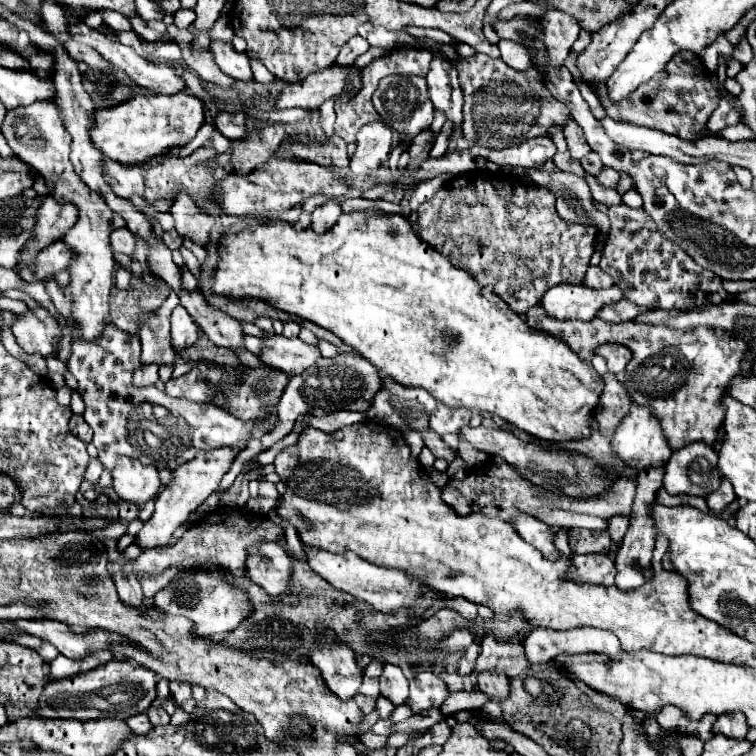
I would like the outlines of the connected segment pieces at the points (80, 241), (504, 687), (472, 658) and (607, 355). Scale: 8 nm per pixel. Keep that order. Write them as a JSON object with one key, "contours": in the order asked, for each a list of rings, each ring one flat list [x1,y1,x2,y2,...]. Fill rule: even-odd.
{"contours":[[[40,100,28,106,20,106,8,110,2,122,2,134,8,146,18,154,20,160,32,164,34,172,46,180,50,196,60,202,70,202,78,208,76,226,64,236,64,242,70,246,78,258,70,266,70,284,66,292,74,296,74,340,98,340,102,336,102,328,106,328,106,320,110,316,110,288,114,284,114,256,110,256,110,232,126,226,126,222,108,208,102,196,90,190,82,178,74,172,70,162,70,146,72,136,68,134,64,120,60,116,60,108,52,100]],[[502,672,478,674,478,688,494,702,504,702,510,696,510,682]],[[475,642,466,649,463,657,458,663,458,674,460,674,460,676,469,675,474,671,476,659,480,654,480,651,480,645]],[[602,344,596,348,596,354,606,360,608,370,614,374,622,372,630,360,630,350,626,346,620,346,620,344]]]}

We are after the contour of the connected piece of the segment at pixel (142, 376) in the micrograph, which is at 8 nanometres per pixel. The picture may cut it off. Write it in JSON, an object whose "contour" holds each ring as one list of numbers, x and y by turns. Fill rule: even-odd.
{"contour":[[156,364,140,366,134,372,134,384,138,384,138,386,150,386,150,384,156,384,156,382,158,382,158,366]]}

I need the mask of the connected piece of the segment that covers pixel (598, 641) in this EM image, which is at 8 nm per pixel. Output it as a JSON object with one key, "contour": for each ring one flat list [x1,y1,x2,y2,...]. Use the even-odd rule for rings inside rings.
{"contour":[[536,628,522,640,522,648,526,652,526,660,530,666,544,664,560,652,604,652,608,656,616,656,622,652,618,638,598,628,576,628,566,632,552,628]]}

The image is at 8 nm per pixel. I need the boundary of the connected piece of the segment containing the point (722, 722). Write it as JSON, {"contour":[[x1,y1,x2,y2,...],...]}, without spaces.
{"contour":[[732,712,732,714,718,716,712,730,714,730,714,734,724,734,728,738,742,740,748,734,748,724,746,724,746,718,742,716,742,712]]}

